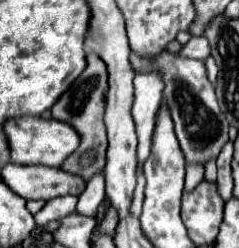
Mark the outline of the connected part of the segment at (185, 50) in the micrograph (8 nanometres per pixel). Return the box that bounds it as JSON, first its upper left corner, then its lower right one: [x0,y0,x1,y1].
[177,36,211,60]

